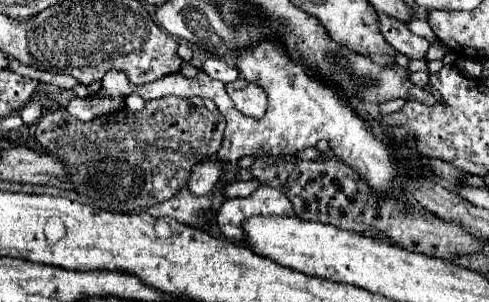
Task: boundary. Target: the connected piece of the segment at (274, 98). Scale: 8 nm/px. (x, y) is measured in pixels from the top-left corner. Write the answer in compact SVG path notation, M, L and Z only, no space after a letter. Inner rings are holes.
M259 41L253 49L253 57L245 57L245 55L237 57L237 69L251 83L257 83L265 89L267 99L269 99L265 117L254 119L239 112L233 101L229 99L225 85L217 79L211 79L205 71L199 71L193 79L187 79L177 73L177 75L167 75L163 79L157 79L155 83L137 85L137 87L127 81L125 73L107 73L103 77L103 87L99 93L85 97L85 99L71 99L67 111L79 121L91 121L99 115L119 109L123 105L125 95L129 95L129 93L137 93L143 99L158 99L172 95L175 97L197 95L197 97L213 99L219 112L227 119L223 145L221 145L219 153L213 155L211 159L223 159L223 161L237 163L245 155L253 155L253 157L263 155L263 153L297 155L299 151L313 147L313 145L317 145L317 141L325 139L331 145L333 153L343 163L353 167L367 181L367 185L379 195L391 191L397 175L409 175L409 171L405 171L395 161L395 157L409 161L413 167L421 167L421 163L417 161L417 157L419 157L417 151L401 147L401 145L389 141L389 137L385 137L385 139L375 137L371 133L371 129L365 125L365 121L349 107L347 97L339 95L331 85L325 85L323 81L315 81L311 75L307 75L307 69L303 65L297 65L281 49L279 41ZM391 145L395 145L397 151L393 151Z

